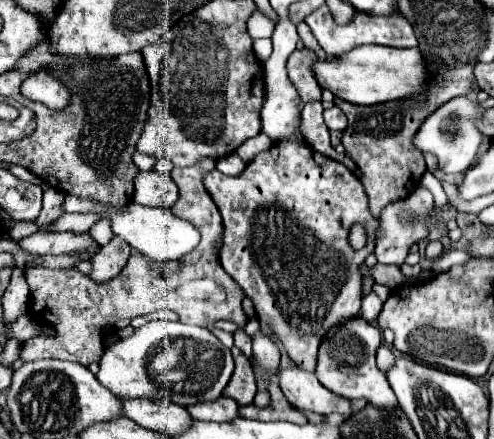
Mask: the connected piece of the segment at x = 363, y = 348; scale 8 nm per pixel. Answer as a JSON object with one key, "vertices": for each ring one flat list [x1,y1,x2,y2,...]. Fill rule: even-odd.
{"vertices":[[361,316,349,318,347,322,341,322,333,326,325,338,321,340,319,352,317,352,317,368,315,376,323,386,327,386,331,392,345,396,349,400,355,398,367,398,369,404,393,410,397,406,395,394,391,394,391,386,385,378,385,374,379,372,375,364,375,352,381,344,381,330,371,326]]}

